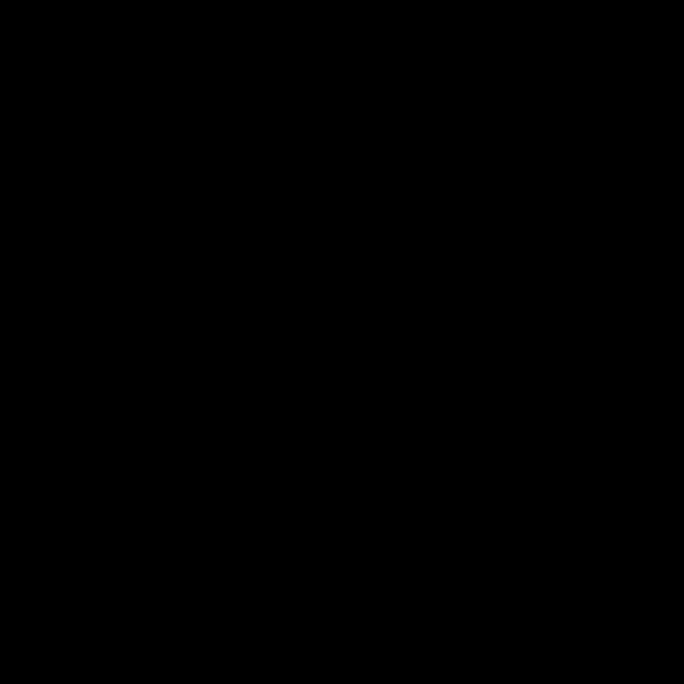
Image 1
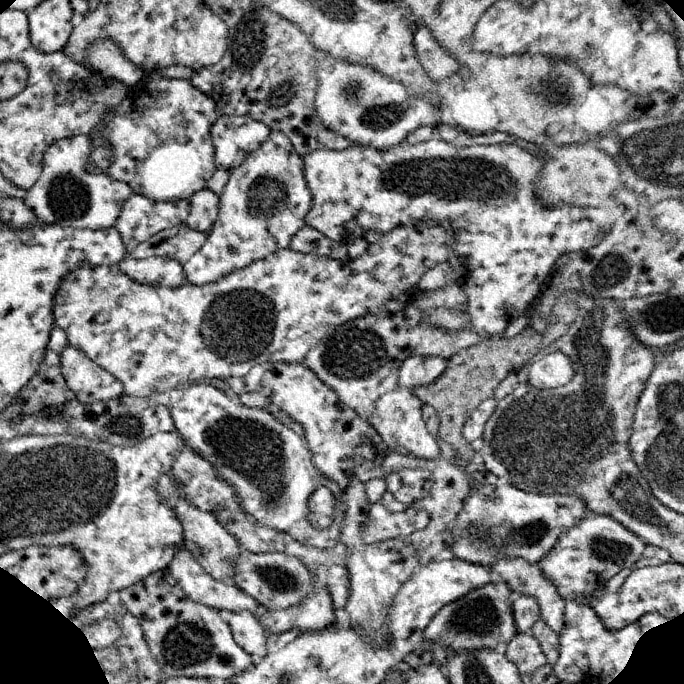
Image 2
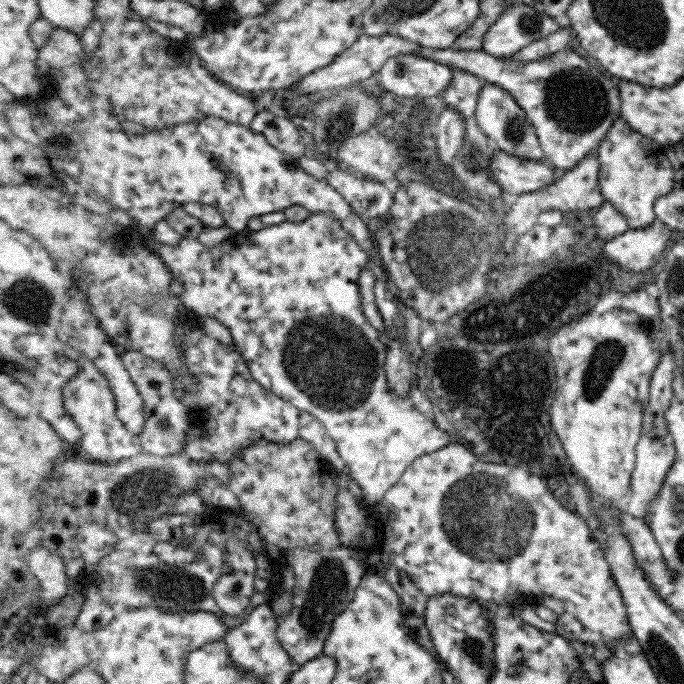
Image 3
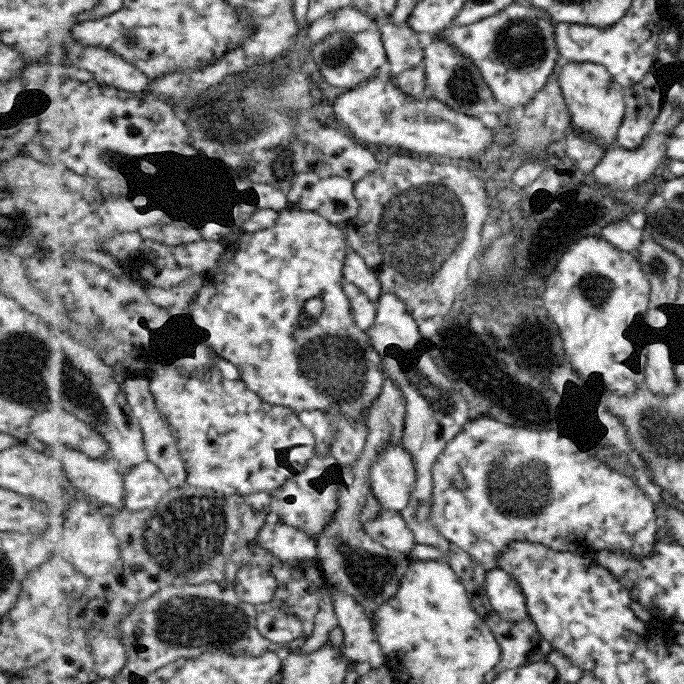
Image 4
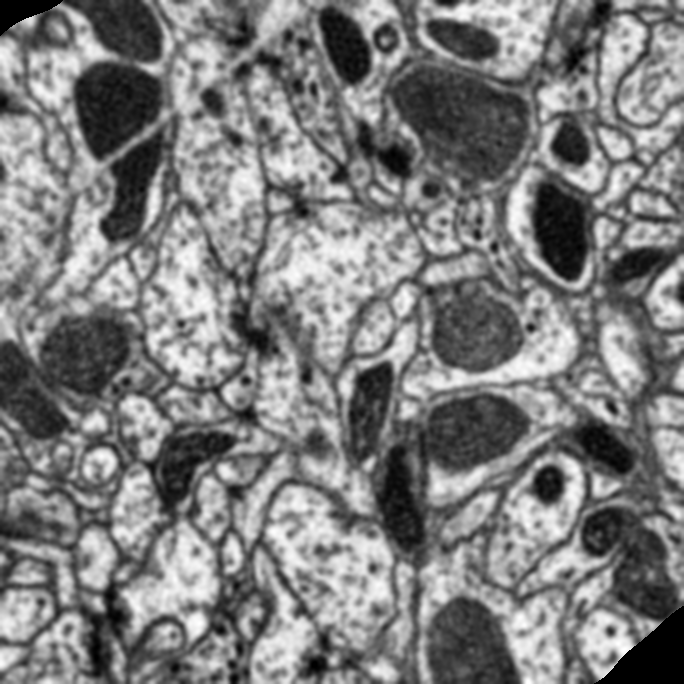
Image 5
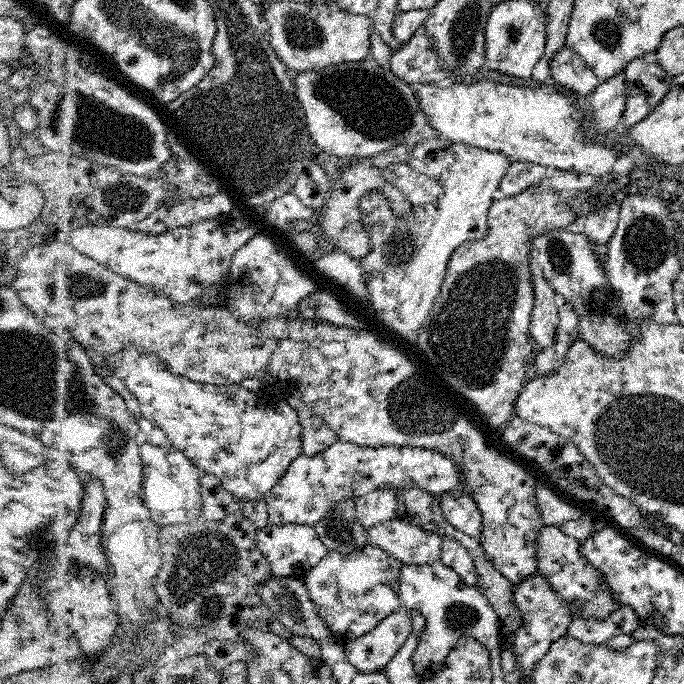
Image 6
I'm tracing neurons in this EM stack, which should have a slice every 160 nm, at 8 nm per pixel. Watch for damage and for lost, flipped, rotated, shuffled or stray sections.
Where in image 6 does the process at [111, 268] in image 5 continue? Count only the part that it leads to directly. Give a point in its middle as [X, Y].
[173, 482]

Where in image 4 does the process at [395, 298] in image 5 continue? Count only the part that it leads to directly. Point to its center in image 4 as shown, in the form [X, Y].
[355, 270]

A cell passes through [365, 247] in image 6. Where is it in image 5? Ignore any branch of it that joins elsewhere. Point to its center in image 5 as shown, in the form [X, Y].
[442, 272]

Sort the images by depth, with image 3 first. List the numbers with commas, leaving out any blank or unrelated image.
3, 4, 5, 6, 2

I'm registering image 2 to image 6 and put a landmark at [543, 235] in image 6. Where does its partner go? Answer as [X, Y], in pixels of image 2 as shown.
[269, 571]

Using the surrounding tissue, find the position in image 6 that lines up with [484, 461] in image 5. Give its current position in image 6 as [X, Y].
[512, 317]

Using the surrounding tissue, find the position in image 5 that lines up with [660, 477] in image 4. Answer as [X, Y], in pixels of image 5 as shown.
[433, 675]

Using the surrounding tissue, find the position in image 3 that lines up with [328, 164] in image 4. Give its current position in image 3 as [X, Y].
[366, 165]

